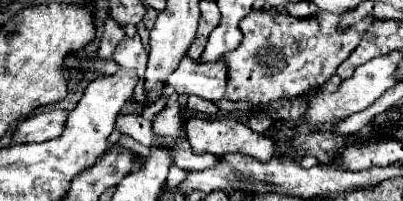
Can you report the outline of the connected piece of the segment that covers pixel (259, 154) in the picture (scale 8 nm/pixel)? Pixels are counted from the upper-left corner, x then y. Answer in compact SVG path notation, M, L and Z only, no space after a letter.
M191 118L191 120L187 120L185 130L187 130L187 140L195 154L205 154L205 152L217 154L217 156L243 154L243 156L251 156L259 162L269 162L271 158L275 158L275 142L267 134L257 134L251 128L247 128L245 124L231 120L231 118L223 118L223 120Z

